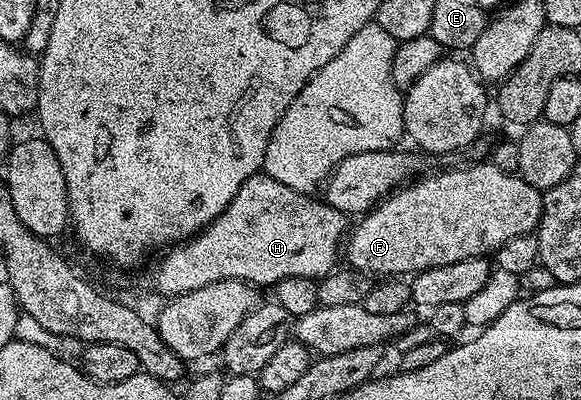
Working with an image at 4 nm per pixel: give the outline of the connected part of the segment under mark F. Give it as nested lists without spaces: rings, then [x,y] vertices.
[[[490,160],[422,178],[388,194],[374,210],[362,215],[356,226],[354,223],[345,242],[345,262],[347,258],[346,265],[350,269],[368,276],[414,276],[441,264],[457,264],[457,260],[494,255],[505,240],[530,234],[539,225],[543,211],[542,193],[534,190],[518,174],[501,172],[501,168],[494,166]]]

